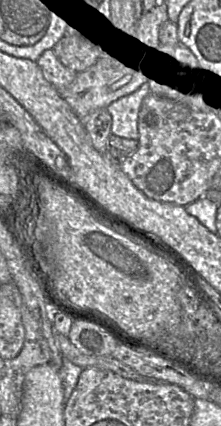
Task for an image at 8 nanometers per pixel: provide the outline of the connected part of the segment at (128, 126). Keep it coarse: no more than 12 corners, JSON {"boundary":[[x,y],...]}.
{"boundary":[[148,79],[106,108],[111,134],[138,140]]}

